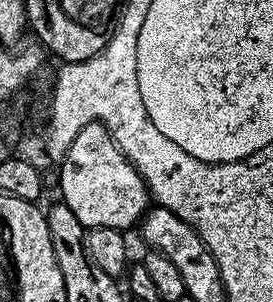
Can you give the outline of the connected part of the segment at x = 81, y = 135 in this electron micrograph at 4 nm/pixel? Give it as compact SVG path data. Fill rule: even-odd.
M93 122L83 129L71 141L71 145L63 154L61 163L61 195L60 198L79 217L79 221L87 229L90 227L106 227L124 232L125 227L136 228L143 216L151 207L151 196L143 177L137 171L136 162L128 159L119 149L119 145L111 137L109 130L101 123Z

